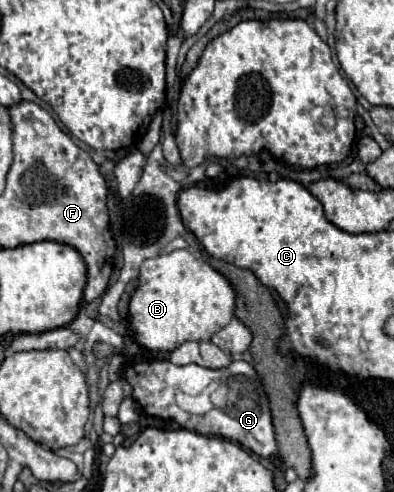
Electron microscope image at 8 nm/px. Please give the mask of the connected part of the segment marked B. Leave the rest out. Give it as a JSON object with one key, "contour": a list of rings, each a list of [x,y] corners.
{"contour":[[[174,250],[142,262],[140,282],[130,298],[130,328],[140,346],[172,352],[180,342],[210,340],[234,318],[234,300],[236,294],[230,282],[208,262],[188,250]]]}

